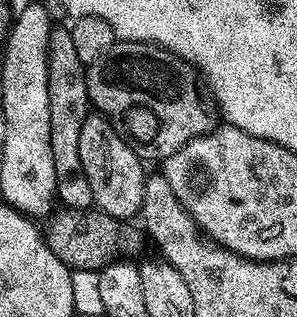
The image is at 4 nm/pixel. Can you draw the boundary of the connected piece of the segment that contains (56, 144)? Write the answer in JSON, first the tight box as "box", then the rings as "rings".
{"box":[48,27,93,210],"rings":[[[53,27],[48,51],[50,62],[50,154],[54,196],[65,209],[88,210],[93,207],[90,182],[86,170],[82,170],[82,158],[78,154],[78,137],[82,135],[82,122],[90,111],[88,99],[88,73],[86,66],[74,50],[74,38],[67,27]]]}

